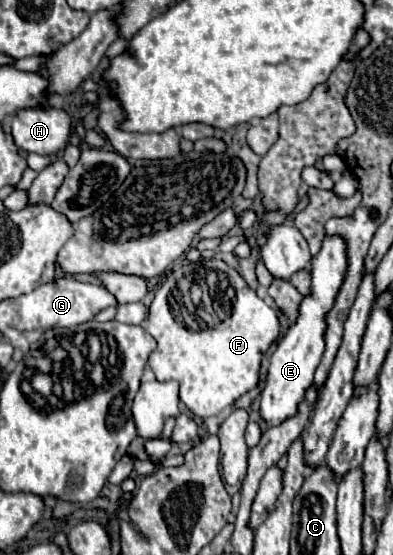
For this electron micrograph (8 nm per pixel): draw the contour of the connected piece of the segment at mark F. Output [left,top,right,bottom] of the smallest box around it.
[146,259,280,419]

